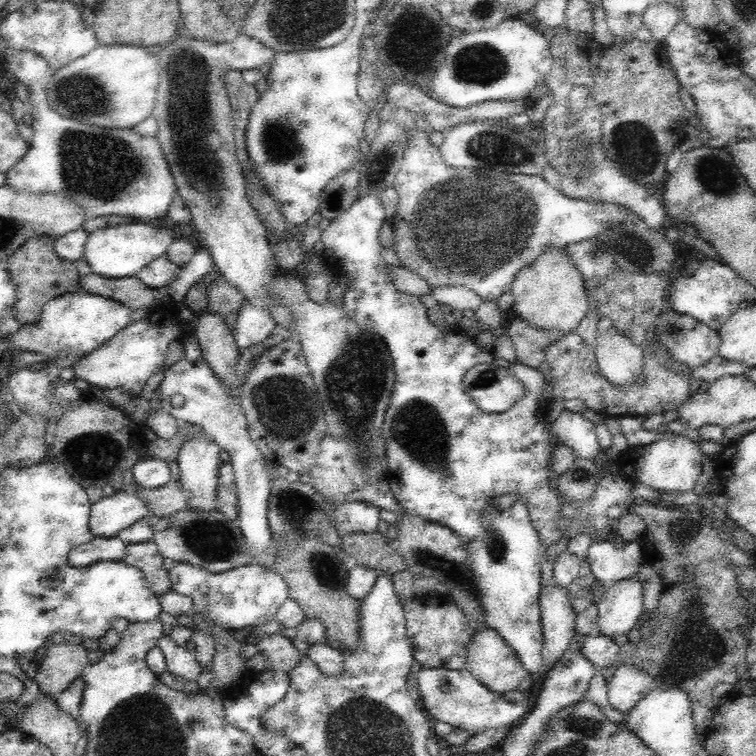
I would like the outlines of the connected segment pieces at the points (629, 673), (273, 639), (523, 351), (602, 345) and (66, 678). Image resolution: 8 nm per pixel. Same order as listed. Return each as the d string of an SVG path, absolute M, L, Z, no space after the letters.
M633 664L620 665L607 680L608 704L627 715L654 687L653 678Z
M281 633L264 635L255 645L258 651L268 656L268 668L284 673L289 673L303 655L294 647L292 640Z
M520 317L510 320L504 330L515 347L517 367L538 368L546 358L546 346L563 335L560 331L534 328Z
M614 327L597 331L594 351L600 372L608 382L626 386L640 378L644 346L634 344Z
M66 641L48 648L46 658L32 677L41 693L55 697L66 690L90 664L88 653L81 644L69 644Z

